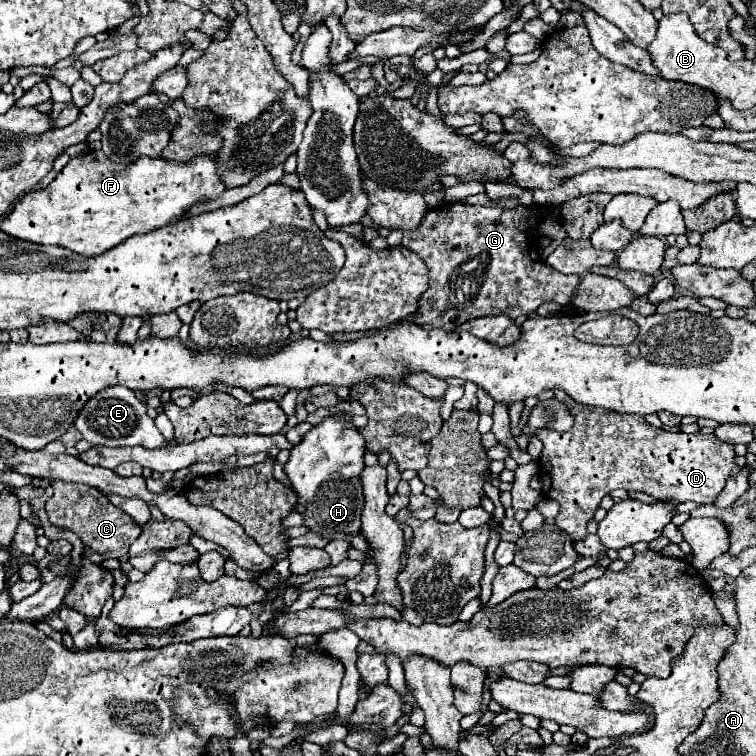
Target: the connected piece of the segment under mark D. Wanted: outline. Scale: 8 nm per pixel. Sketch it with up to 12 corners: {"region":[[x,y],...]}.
{"region":[[582,407],[536,431],[572,541],[614,489],[714,503],[740,473],[714,433]]}

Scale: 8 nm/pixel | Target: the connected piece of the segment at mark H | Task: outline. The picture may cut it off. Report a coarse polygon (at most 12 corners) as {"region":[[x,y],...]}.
{"region":[[328,417],[284,473],[320,537],[360,533],[366,443]]}

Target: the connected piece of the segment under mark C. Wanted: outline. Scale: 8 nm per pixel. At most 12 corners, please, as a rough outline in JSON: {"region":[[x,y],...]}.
{"region":[[54,481],[50,523],[118,559],[140,525],[98,489]]}

